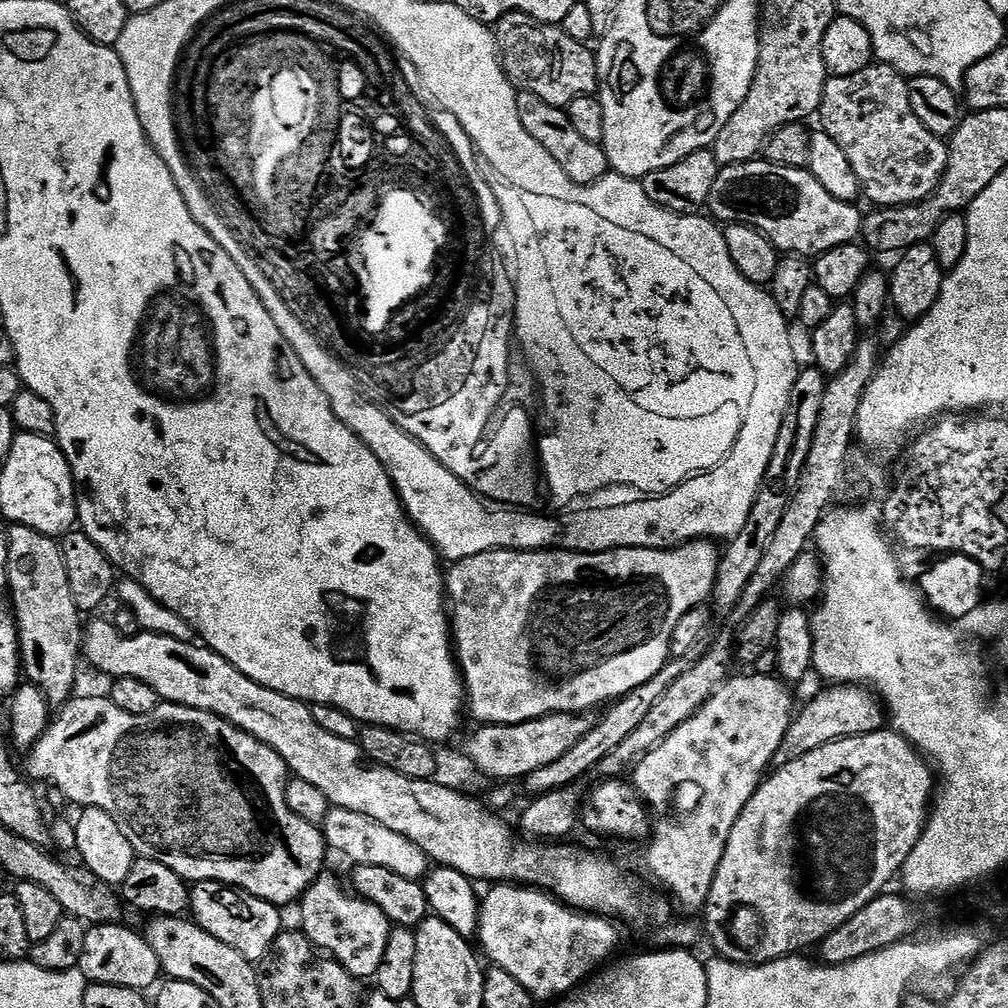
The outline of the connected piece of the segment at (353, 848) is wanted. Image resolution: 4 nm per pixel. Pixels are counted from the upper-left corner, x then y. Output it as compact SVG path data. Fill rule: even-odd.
M329 807L328 817L322 825L324 843L340 856L352 860L353 865L386 866L386 870L394 870L394 874L402 874L402 878L423 881L430 871L430 861L417 844L410 842L402 834L394 834L394 830L386 830L382 822L374 822L374 818L366 818L366 814L354 814L354 810Z

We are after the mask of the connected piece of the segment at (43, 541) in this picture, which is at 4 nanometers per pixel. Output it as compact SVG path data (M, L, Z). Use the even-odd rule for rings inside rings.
M20 524L9 527L8 545L8 590L20 629L23 675L27 683L37 684L44 691L49 705L63 706L77 691L76 671L82 665L82 613L74 606L74 594L70 594L64 555L53 537Z

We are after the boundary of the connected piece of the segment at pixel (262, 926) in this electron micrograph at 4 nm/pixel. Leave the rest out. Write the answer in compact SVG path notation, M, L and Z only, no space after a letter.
M201 880L191 885L190 912L200 927L226 942L226 946L234 946L242 958L253 962L259 962L266 955L282 931L281 909L277 905L250 894L245 888L219 884L217 880Z

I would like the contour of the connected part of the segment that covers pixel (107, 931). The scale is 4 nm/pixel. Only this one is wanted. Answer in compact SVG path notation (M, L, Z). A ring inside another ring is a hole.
M124 922L94 924L88 928L79 970L85 980L91 983L126 986L135 992L148 990L162 976L158 954L154 954L147 935L140 933L139 936L134 929L127 928Z

